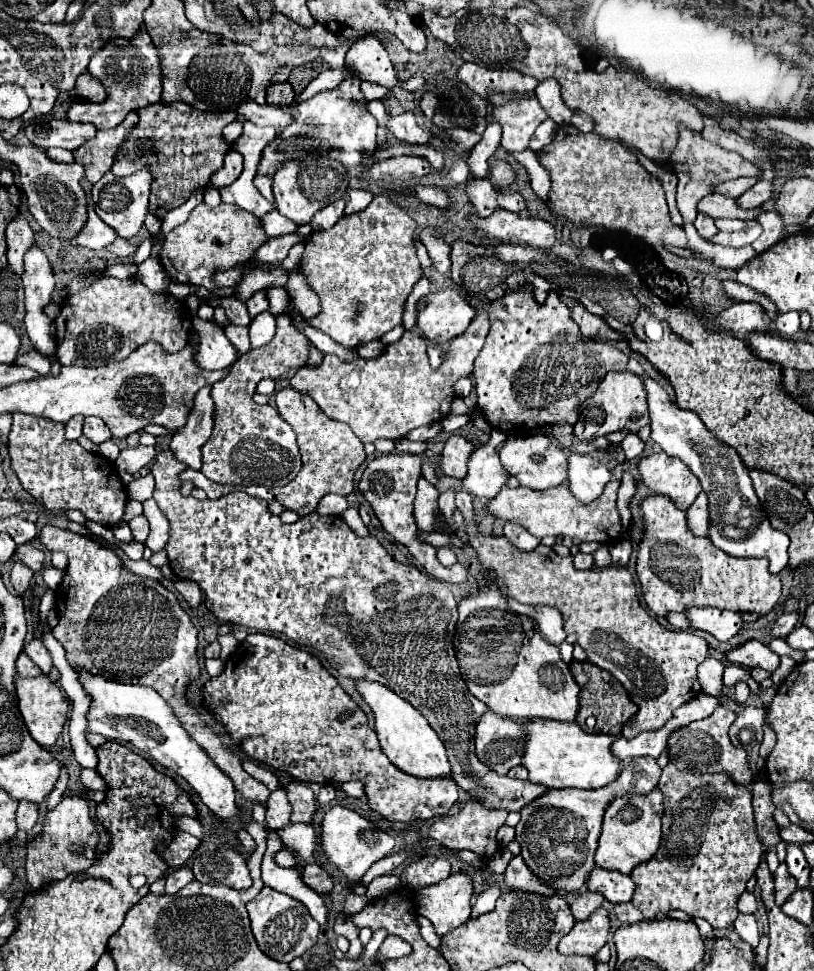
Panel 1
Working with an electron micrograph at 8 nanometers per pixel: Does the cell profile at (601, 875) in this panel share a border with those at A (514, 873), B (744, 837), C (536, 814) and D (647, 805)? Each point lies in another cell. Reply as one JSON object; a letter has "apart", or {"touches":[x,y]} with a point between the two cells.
{"A":"apart","B":{"touches":[634,887]},"C":{"touches":[588,876]},"D":{"touches":[614,870]}}

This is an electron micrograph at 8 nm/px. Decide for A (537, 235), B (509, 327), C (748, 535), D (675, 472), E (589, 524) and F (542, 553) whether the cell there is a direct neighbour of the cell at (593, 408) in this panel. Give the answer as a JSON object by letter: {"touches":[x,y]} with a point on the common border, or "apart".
{"A":"apart","B":{"touches":[594,392]},"C":{"touches":[646,400]},"D":"apart","E":"apart","F":"apart"}

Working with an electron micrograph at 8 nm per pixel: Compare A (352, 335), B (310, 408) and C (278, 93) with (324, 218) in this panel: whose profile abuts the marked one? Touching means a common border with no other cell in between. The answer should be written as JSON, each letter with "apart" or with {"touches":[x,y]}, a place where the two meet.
{"A":{"touches":[331,227]},"B":"apart","C":"apart"}

